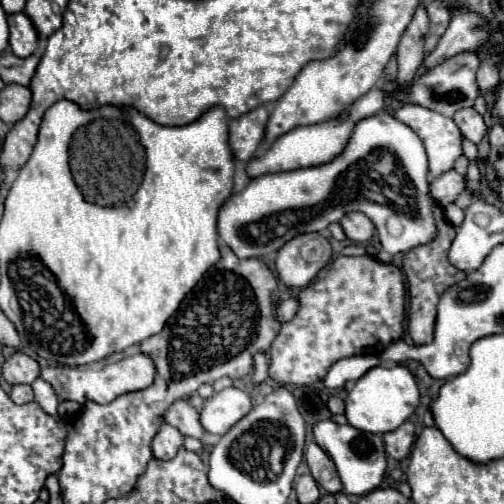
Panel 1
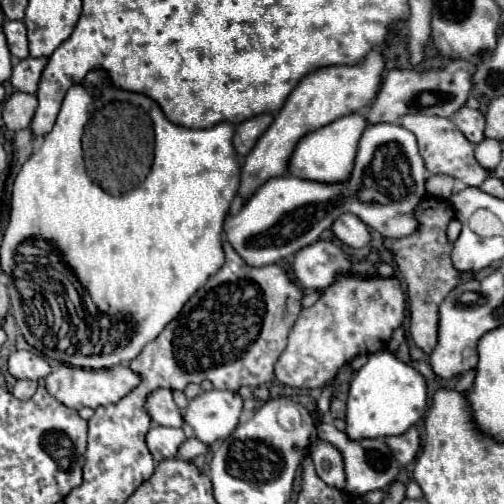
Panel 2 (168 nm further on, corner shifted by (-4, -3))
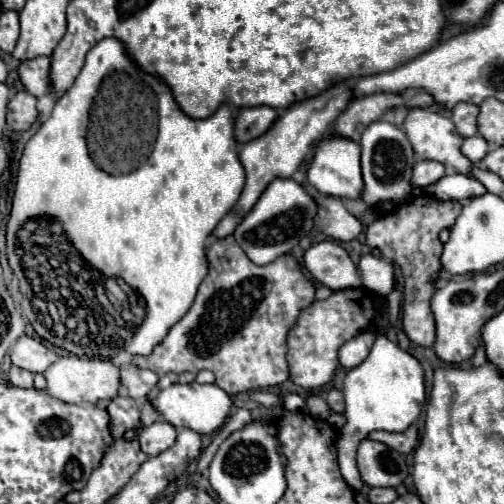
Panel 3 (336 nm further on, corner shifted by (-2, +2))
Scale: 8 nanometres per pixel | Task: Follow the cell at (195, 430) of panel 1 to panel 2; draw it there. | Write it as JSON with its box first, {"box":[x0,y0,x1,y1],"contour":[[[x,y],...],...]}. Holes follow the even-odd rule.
{"box":[144,388,184,428],"contour":[[[158,388],[154,392],[150,392],[146,396],[144,408],[148,410],[152,422],[162,424],[162,426],[174,426],[174,428],[182,428],[184,420],[182,420],[182,412],[178,410],[178,406],[172,400],[172,392],[166,388]]]}

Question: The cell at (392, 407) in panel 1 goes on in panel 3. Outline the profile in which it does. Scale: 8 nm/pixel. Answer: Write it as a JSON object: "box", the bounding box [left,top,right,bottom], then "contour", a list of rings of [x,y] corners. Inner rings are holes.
{"box":[336,331,426,491],"contour":[[[378,331],[366,361],[346,373],[344,397],[346,397],[346,411],[344,411],[346,425],[340,429],[336,439],[336,459],[346,483],[354,491],[360,491],[364,483],[360,481],[356,459],[354,459],[358,443],[366,439],[372,431],[378,431],[378,429],[404,431],[418,419],[426,403],[424,369],[410,353],[402,351],[382,331]]]}

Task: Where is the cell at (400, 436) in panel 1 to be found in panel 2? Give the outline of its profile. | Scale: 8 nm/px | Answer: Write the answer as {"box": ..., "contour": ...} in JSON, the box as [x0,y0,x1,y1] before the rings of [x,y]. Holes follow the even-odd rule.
{"box":[386,428,420,464],"contour":[[[410,428],[408,432],[400,434],[400,436],[390,436],[386,438],[386,444],[390,446],[394,458],[400,464],[408,464],[414,460],[414,456],[418,454],[420,448],[420,434],[416,428]]]}

